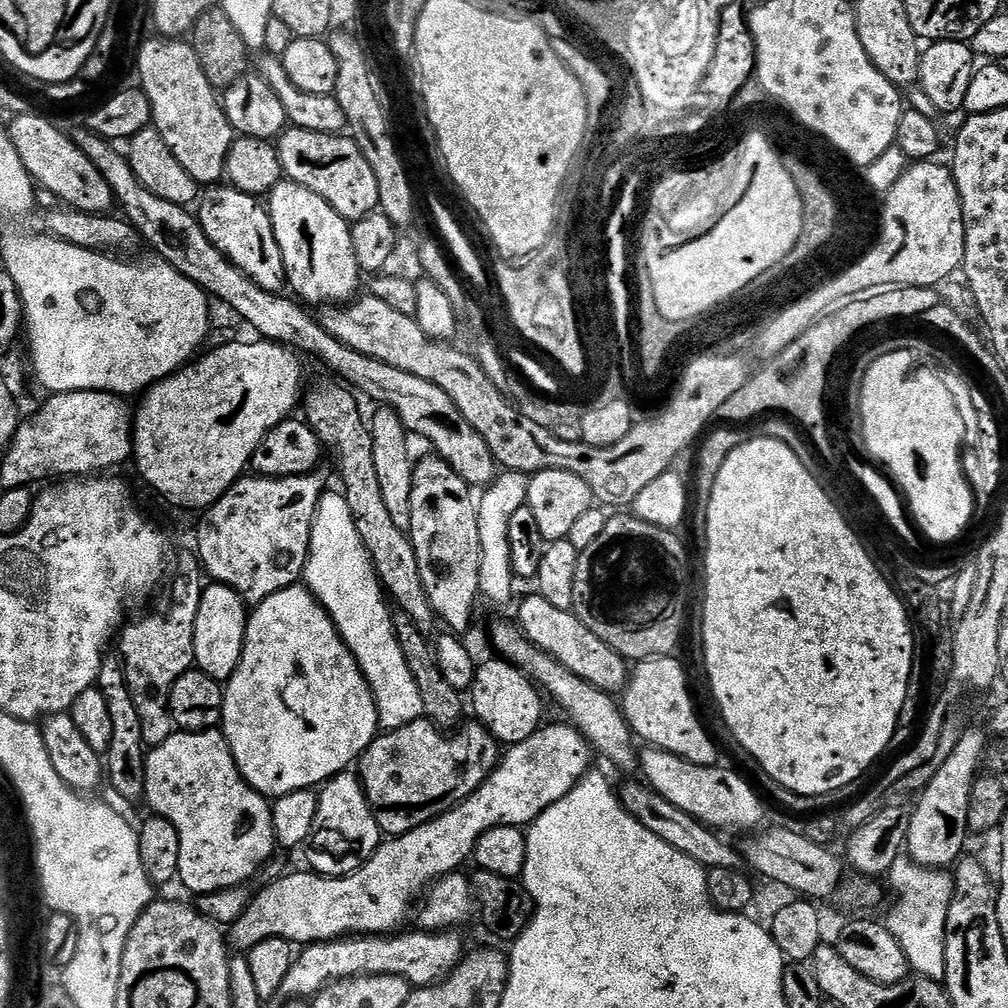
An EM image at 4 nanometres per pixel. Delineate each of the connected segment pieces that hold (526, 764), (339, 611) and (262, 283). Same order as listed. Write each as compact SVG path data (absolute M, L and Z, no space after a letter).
M567 722L545 723L537 732L530 734L526 742L511 745L501 755L499 764L488 775L486 782L482 782L482 786L474 790L474 794L467 796L446 814L406 834L385 839L373 856L356 872L340 877L321 876L311 870L292 872L289 876L278 877L261 892L257 891L246 906L242 918L230 925L231 947L247 950L258 946L258 942L266 942L266 938L282 938L293 946L307 946L327 940L342 940L346 936L387 936L403 929L404 919L407 918L412 903L414 908L429 886L451 872L463 869L463 864L473 859L478 838L482 838L486 830L494 830L498 826L524 828L533 824L543 812L554 806L554 802L566 798L566 794L574 790L583 776L588 775L593 767L592 756L594 757L593 749L577 728Z
M325 491L320 498L302 584L324 607L354 654L376 700L380 728L401 728L421 719L424 716L422 694L418 694L418 682L414 682L414 674L410 674L410 666L406 666L406 654L396 637L393 609L372 568L362 534L358 534L358 526L354 526L354 514L350 514L350 506L346 506L346 498L339 491Z
M221 182L205 187L199 201L198 219L206 238L222 255L242 274L246 274L258 286L267 292L283 293L288 275L282 262L282 250L278 246L278 238L274 238L272 219L267 207L257 197L246 194Z

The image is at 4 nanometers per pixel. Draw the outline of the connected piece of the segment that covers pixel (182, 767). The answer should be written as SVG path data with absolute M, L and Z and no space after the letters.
M209 730L207 732L181 732L173 731L170 738L166 738L166 742L162 742L157 748L151 749L147 753L144 762L144 794L143 799L148 800L148 804L152 807L151 811L157 816L166 818L174 826L174 830L178 830L178 846L182 846L182 854L178 854L178 877L179 883L184 883L186 887L192 891L192 894L203 894L206 892L217 892L218 890L226 890L227 888L239 888L249 883L248 879L267 862L272 856L272 851L277 851L278 845L276 835L274 834L274 826L272 825L272 806L271 803L262 795L256 792L250 785L244 781L243 774L238 770L238 766L232 757L232 751L228 745L228 739L224 737L223 731Z

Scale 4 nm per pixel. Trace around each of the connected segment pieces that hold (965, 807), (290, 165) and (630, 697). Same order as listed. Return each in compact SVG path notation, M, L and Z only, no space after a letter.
M969 730L958 742L958 746L954 746L954 754L950 754L942 770L930 778L924 791L919 793L917 800L920 801L916 809L911 809L906 852L914 863L924 868L948 870L965 855L964 843L970 839L967 815L970 811L971 790L981 771L986 749L983 734L976 731Z
M289 126L280 133L275 145L284 176L298 186L306 186L306 190L314 190L318 198L334 206L343 220L355 222L379 209L378 178L374 178L370 162L366 162L351 135L318 134L318 130Z
M675 655L655 656L653 660L641 660L631 669L627 684L622 689L622 711L628 720L633 737L640 736L645 745L661 748L663 752L674 754L686 762L694 762L698 766L717 767L720 752L712 741L710 733L704 729L702 721L696 717L696 708L692 705L692 696L688 693L688 676L682 665L676 661Z

